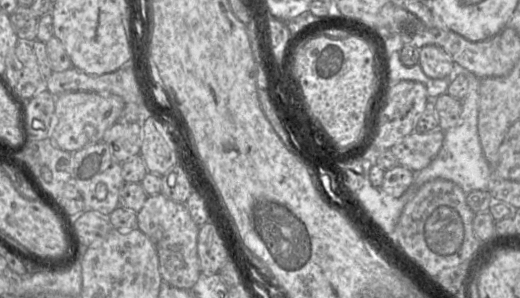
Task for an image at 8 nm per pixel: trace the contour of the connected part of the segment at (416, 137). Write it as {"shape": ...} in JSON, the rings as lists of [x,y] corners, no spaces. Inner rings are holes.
{"shape":[[[441,129],[428,133],[413,132],[396,143],[391,151],[398,164],[418,172],[426,168],[438,155],[444,140]]]}

